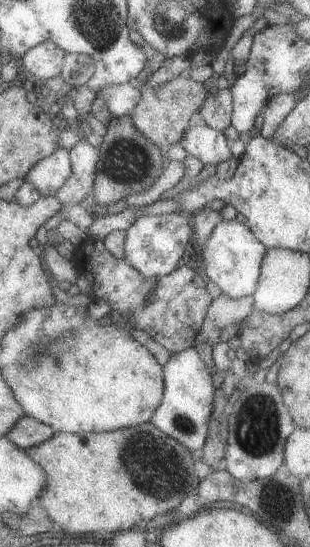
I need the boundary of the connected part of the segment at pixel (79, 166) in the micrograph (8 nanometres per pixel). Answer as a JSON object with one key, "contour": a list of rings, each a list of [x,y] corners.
{"contour":[[[85,139],[76,143],[70,149],[72,159],[72,177],[54,193],[54,197],[60,199],[62,206],[73,204],[88,204],[88,199],[94,183],[96,183],[96,171],[100,161],[100,148],[94,147]]]}

